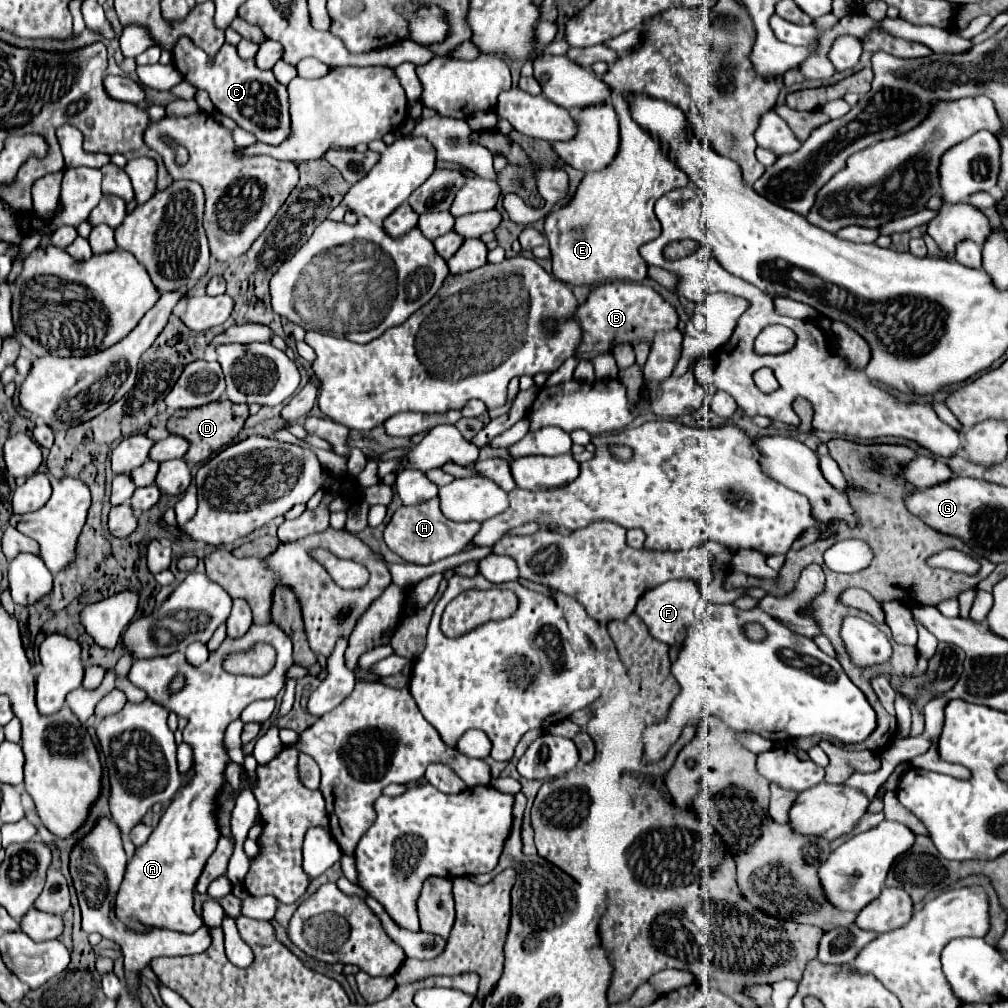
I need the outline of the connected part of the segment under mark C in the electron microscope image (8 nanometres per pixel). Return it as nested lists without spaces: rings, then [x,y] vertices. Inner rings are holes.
[[[183,38],[173,48],[173,66],[183,74],[187,82],[205,90],[223,116],[233,118],[239,128],[251,132],[259,142],[281,144],[289,136],[287,88],[277,82],[271,70],[259,70],[255,60],[241,60],[235,46],[223,44],[217,56],[209,60],[201,48]]]

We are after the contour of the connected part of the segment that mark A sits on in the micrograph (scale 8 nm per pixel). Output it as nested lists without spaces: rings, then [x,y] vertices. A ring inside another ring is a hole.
[[[253,624],[249,632],[239,640],[225,640],[221,648],[209,656],[209,660],[201,668],[193,668],[185,662],[183,652],[175,652],[171,656],[155,656],[155,658],[139,658],[133,662],[127,680],[137,688],[145,690],[151,700],[159,700],[163,706],[173,710],[177,716],[185,716],[189,720],[183,730],[183,740],[193,746],[195,756],[195,776],[181,790],[179,796],[171,800],[167,810],[163,812],[157,828],[151,832],[149,840],[139,846],[133,858],[127,864],[125,880],[117,894],[115,916],[119,920],[135,918],[143,926],[149,928],[165,928],[183,934],[191,934],[203,924],[203,920],[193,910],[193,890],[197,878],[203,872],[207,858],[213,854],[219,830],[215,824],[215,806],[213,800],[223,784],[223,770],[229,762],[229,756],[223,748],[223,734],[229,722],[237,720],[245,706],[255,700],[275,698],[279,690],[285,686],[285,670],[293,664],[291,658],[291,640],[285,636],[281,628],[275,624]],[[253,644],[271,644],[277,652],[277,660],[271,672],[265,676],[235,676],[223,668],[225,656],[235,652],[247,652]],[[181,674],[185,684],[179,692],[171,692],[173,678]]]

